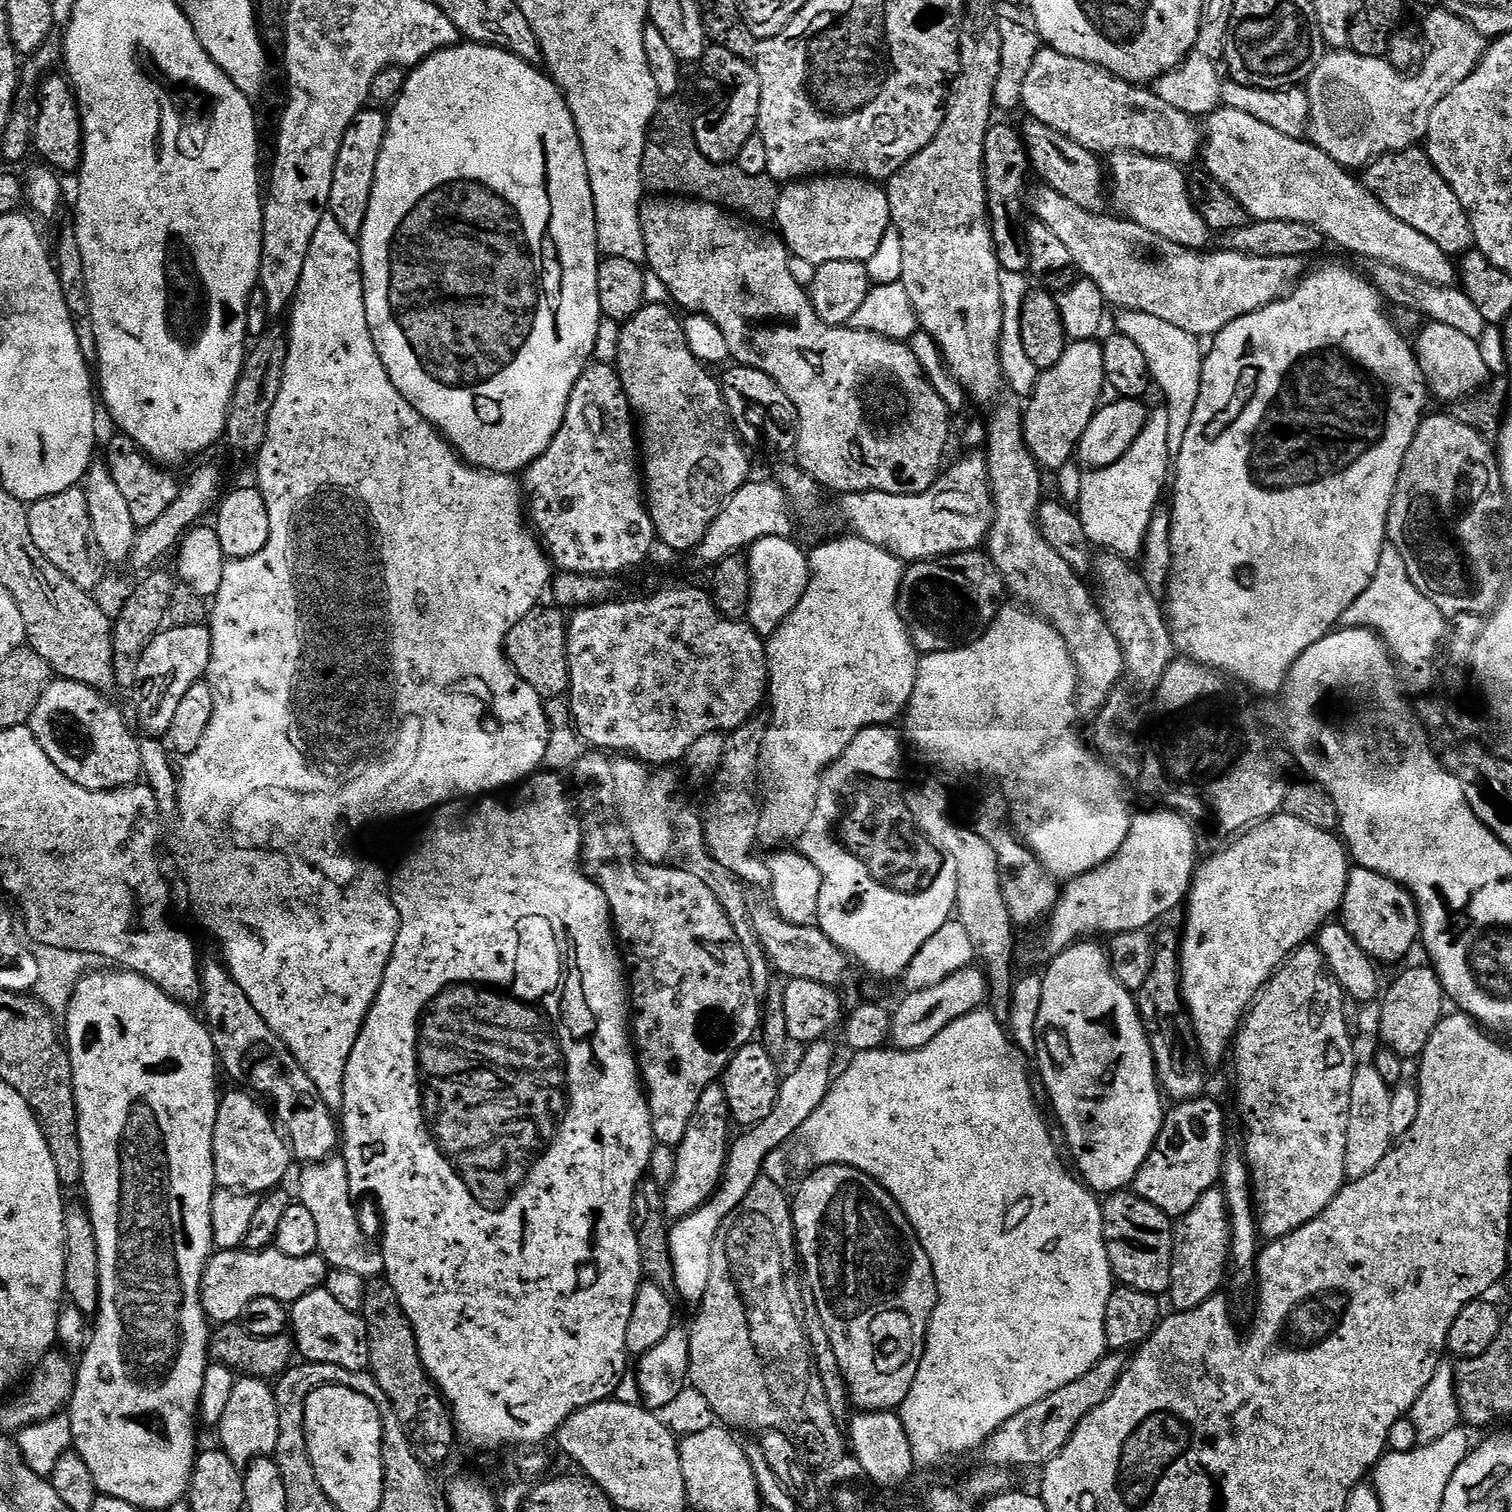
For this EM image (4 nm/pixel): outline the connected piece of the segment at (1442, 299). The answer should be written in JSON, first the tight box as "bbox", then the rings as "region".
{"bbox":[1370,263,1490,341],"region":[[[1373,263],[1371,268],[1370,279],[1389,305],[1401,304],[1409,313],[1420,311],[1431,323],[1454,326],[1454,330],[1462,330],[1462,334],[1478,341],[1485,339],[1484,331],[1489,331],[1490,326],[1482,318],[1478,306],[1474,306],[1474,302],[1470,302],[1470,298],[1459,287],[1439,288],[1385,264]]]}

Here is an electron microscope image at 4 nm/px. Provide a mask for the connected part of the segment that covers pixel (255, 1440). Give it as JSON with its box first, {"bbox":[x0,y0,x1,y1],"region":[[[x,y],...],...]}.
{"bbox":[218,1376,278,1466],"region":[[[254,1376],[237,1379],[234,1390],[230,1390],[230,1402],[226,1405],[226,1414],[222,1414],[218,1431],[220,1431],[219,1447],[235,1464],[247,1466],[258,1458],[272,1456],[278,1446],[278,1406],[273,1385]]]}

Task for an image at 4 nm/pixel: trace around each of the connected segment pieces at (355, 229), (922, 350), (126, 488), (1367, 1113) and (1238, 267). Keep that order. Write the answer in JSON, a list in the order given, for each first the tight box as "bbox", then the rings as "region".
[{"bbox":[327,110,388,238],"region":[[[380,110],[368,111],[359,112],[342,138],[342,150],[338,150],[338,162],[334,166],[334,182],[330,186],[327,207],[334,222],[338,222],[338,226],[342,226],[342,230],[353,238],[359,237],[366,222],[366,210],[370,206],[374,174],[378,170],[378,158],[382,154],[382,146],[388,133],[387,115]]]},{"bbox":[848,283,966,414],"region":[[[890,283],[875,285],[868,292],[866,301],[862,302],[862,307],[851,318],[848,325],[852,329],[862,329],[864,332],[878,333],[880,336],[888,337],[891,340],[899,340],[906,342],[910,340],[910,336],[917,332],[917,336],[910,340],[910,347],[914,358],[918,358],[918,362],[924,368],[924,372],[928,375],[930,386],[934,386],[934,390],[938,390],[938,398],[942,398],[942,402],[946,402],[949,413],[956,414],[964,408],[964,400],[966,404],[966,393],[963,388],[948,371],[948,363],[944,361],[944,356],[940,353],[940,347],[935,344],[928,333],[919,329],[919,320],[912,308],[909,294],[906,293],[904,284]]]},{"bbox":[106,434,182,529],"region":[[[116,434],[116,437],[109,442],[106,463],[119,492],[124,495],[126,507],[130,509],[130,518],[134,518],[137,529],[158,522],[158,518],[162,518],[162,514],[166,514],[166,510],[174,506],[182,487],[181,481],[176,481],[168,473],[171,471],[165,470],[149,458],[129,436]]]},{"bbox":[1346,1063,1393,1181],"region":[[[1361,1063],[1354,1074],[1354,1086],[1350,1092],[1350,1126],[1346,1140],[1346,1177],[1349,1181],[1361,1180],[1370,1174],[1393,1148],[1391,1105],[1392,1088],[1382,1078],[1382,1074],[1378,1074],[1375,1063]]]},{"bbox":[1030,186,1306,338],"region":[[[1040,186],[1033,196],[1031,193],[1030,212],[1035,219],[1050,226],[1050,231],[1070,249],[1070,258],[1074,258],[1077,273],[1083,279],[1094,282],[1111,307],[1113,304],[1116,310],[1141,311],[1142,314],[1154,315],[1199,338],[1215,338],[1222,329],[1230,326],[1230,322],[1281,299],[1306,272],[1303,256],[1254,258],[1227,250],[1219,250],[1213,256],[1204,256],[1208,254],[1199,254],[1191,248],[1166,242],[1166,238],[1138,226],[1133,220],[1115,220],[1109,214],[1098,215],[1082,210],[1082,206],[1074,206],[1070,198],[1062,198],[1058,190],[1047,186]]]}]

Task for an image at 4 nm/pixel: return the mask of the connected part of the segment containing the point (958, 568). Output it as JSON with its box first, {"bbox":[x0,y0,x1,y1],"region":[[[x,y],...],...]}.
{"bbox":[899,550,1006,653],"region":[[[977,550],[974,552],[959,552],[956,556],[942,556],[939,560],[922,560],[919,562],[909,563],[907,567],[905,567],[904,577],[901,582],[899,606],[901,616],[905,620],[905,624],[908,627],[910,635],[912,635],[912,640],[921,653],[953,652],[959,648],[970,646],[985,636],[989,628],[995,624],[996,616],[999,614],[1002,607],[1002,601],[1000,601],[1000,599],[1005,599],[1005,596],[1006,589],[1004,586],[1004,579],[1000,577],[1000,571],[998,571],[994,566],[991,556],[985,554],[983,551]]]}

